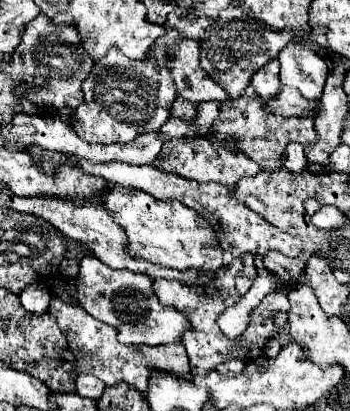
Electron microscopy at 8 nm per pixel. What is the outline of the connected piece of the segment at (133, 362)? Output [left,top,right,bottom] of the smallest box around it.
[48,297,190,391]

